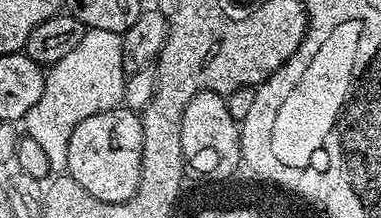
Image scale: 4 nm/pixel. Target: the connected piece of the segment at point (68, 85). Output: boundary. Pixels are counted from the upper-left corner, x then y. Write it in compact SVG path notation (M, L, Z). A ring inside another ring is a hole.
M89 29L82 35L82 43L58 59L44 74L42 99L30 107L23 119L26 135L34 139L50 158L52 173L63 174L68 168L66 151L70 147L70 135L82 119L110 111L121 104L124 97L126 74L122 63L123 36L114 31Z

